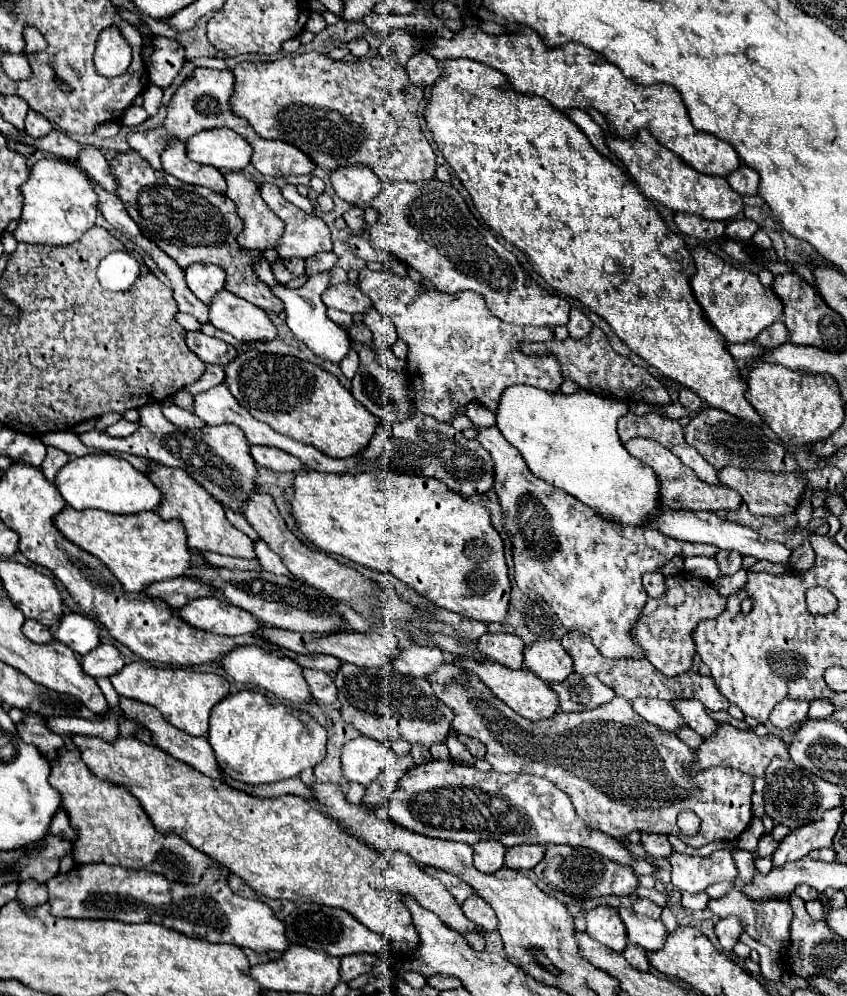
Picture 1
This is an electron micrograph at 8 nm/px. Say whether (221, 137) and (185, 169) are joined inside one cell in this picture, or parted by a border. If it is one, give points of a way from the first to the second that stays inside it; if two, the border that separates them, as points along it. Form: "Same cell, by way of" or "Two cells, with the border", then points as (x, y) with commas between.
Two cells, with the border (186, 141), (189, 159), (192, 159), (194, 160), (194, 162), (200, 164), (212, 165), (213, 167), (216, 167), (218, 170), (222, 171)

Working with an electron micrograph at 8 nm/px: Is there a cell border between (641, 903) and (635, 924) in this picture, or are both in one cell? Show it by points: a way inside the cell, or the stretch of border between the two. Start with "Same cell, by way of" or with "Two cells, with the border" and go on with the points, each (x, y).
Two cells, with the border (631, 907), (631, 909), (634, 912), (639, 912), (641, 915), (646, 915), (653, 919), (660, 919)

